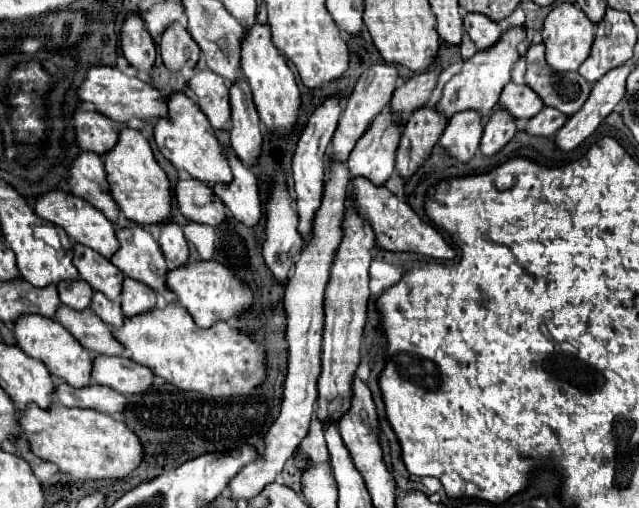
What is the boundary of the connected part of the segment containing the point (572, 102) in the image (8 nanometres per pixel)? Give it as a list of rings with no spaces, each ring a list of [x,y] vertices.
[[[530,46],[526,54],[526,84],[542,98],[544,106],[574,116],[590,96],[590,84],[578,72],[554,74],[544,60],[544,46]]]

